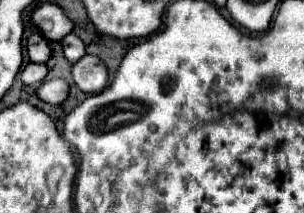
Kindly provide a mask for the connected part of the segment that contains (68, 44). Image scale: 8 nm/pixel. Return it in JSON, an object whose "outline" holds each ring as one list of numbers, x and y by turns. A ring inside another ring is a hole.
{"outline":[[66,34,64,38,62,38,62,50,64,50,64,56,66,56,66,60,68,62,78,62,84,54,86,54,86,50,84,50,84,42,76,36,76,34]]}

